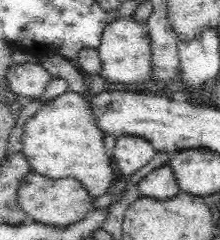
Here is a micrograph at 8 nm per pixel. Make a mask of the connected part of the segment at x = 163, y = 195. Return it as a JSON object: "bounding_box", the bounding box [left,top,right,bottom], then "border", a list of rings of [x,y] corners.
{"bounding_box":[138,165,178,201],"border":[[[163,165],[145,176],[138,185],[139,196],[156,198],[156,200],[169,201],[178,196],[178,188],[171,167]]]}

